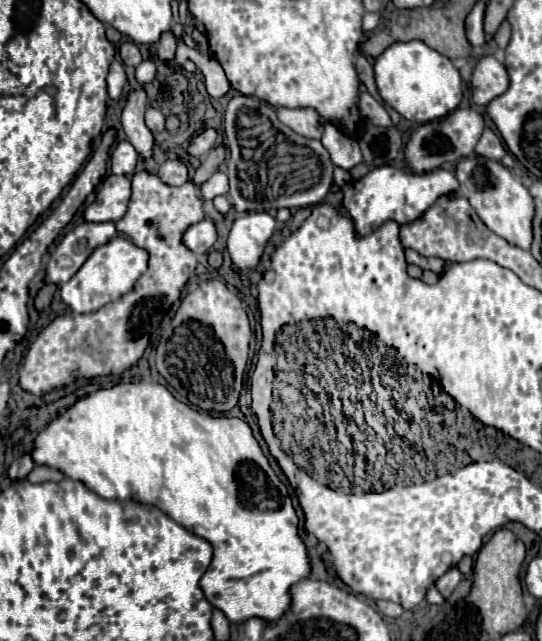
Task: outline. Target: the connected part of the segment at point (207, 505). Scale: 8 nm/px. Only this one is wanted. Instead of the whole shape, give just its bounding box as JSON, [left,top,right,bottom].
[32,381,312,625]

